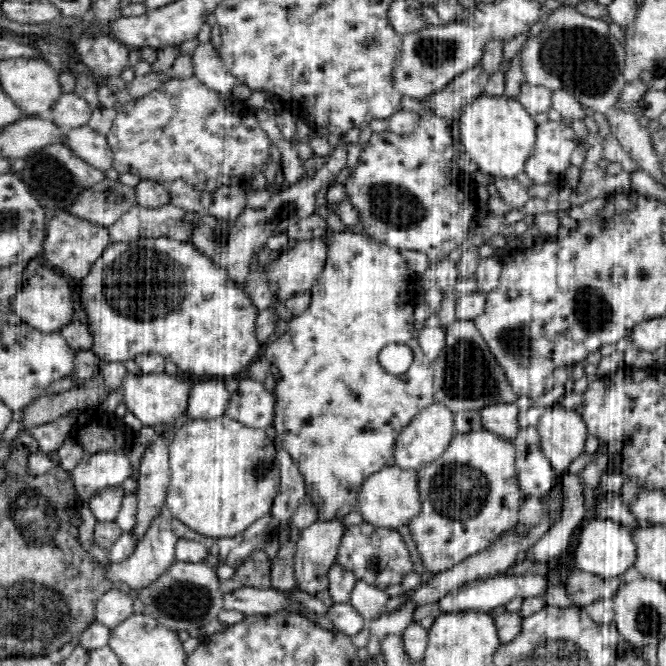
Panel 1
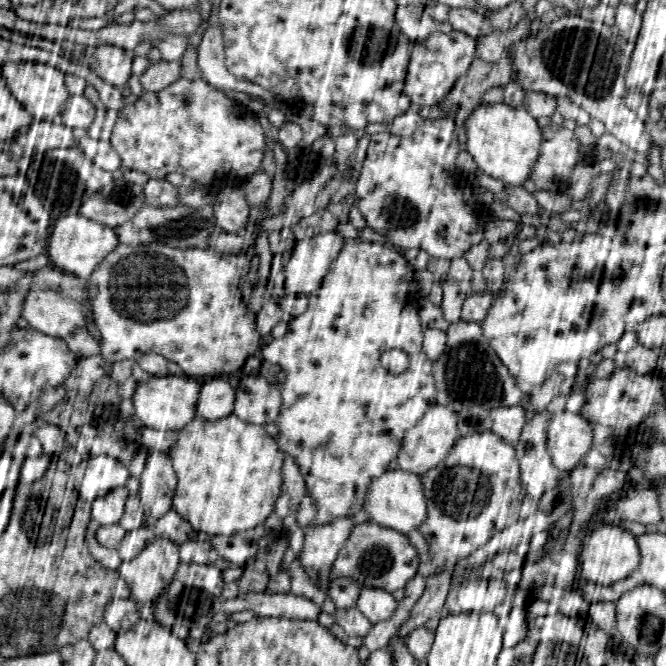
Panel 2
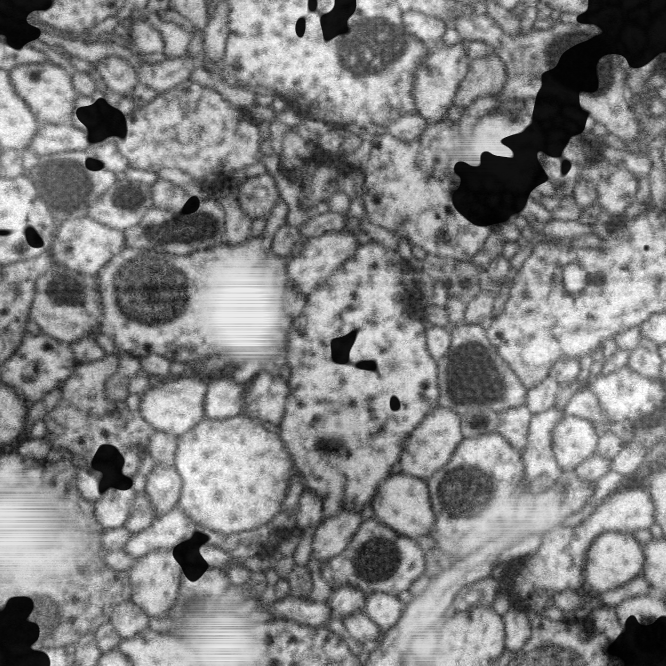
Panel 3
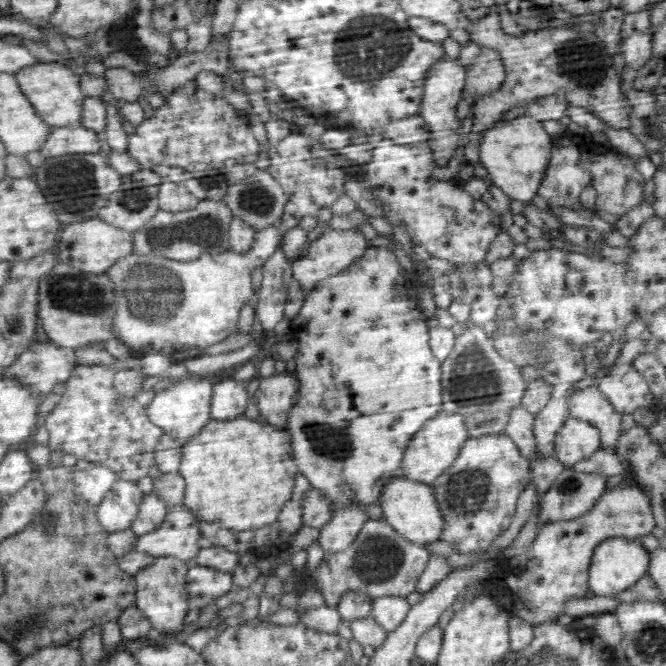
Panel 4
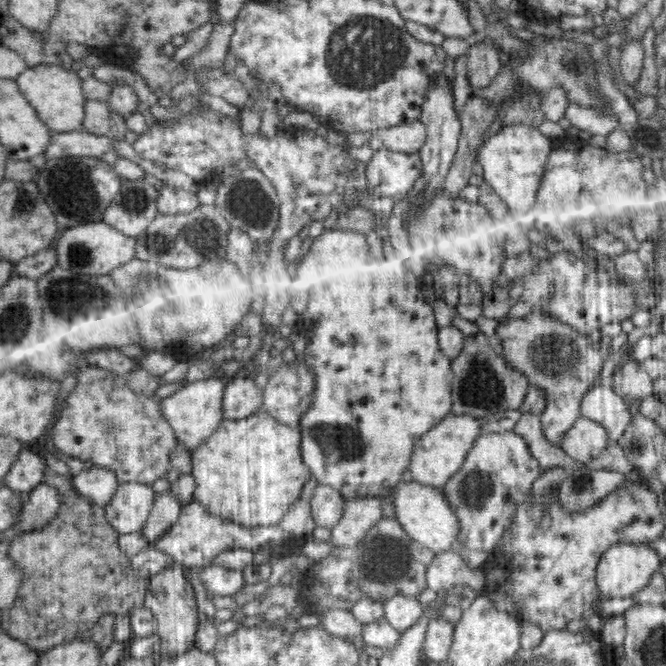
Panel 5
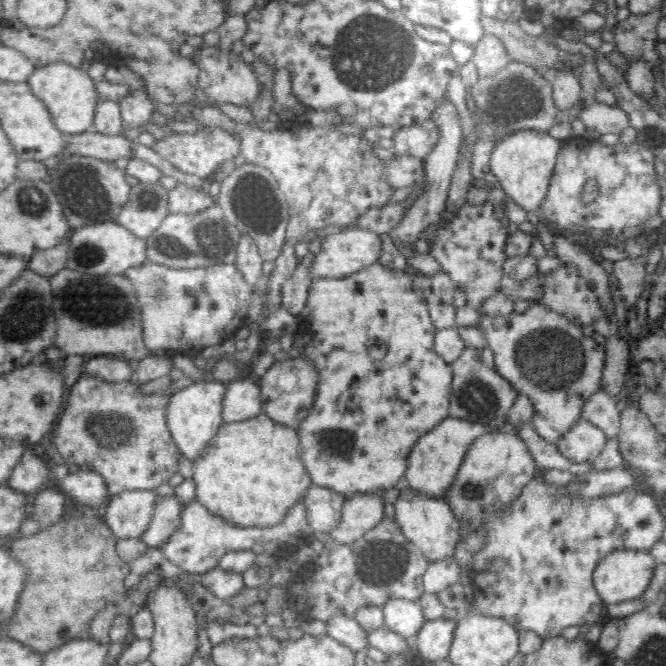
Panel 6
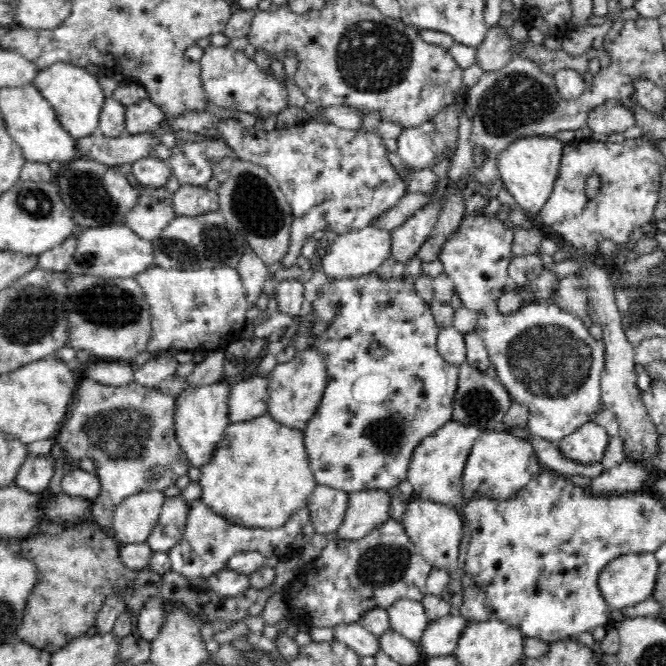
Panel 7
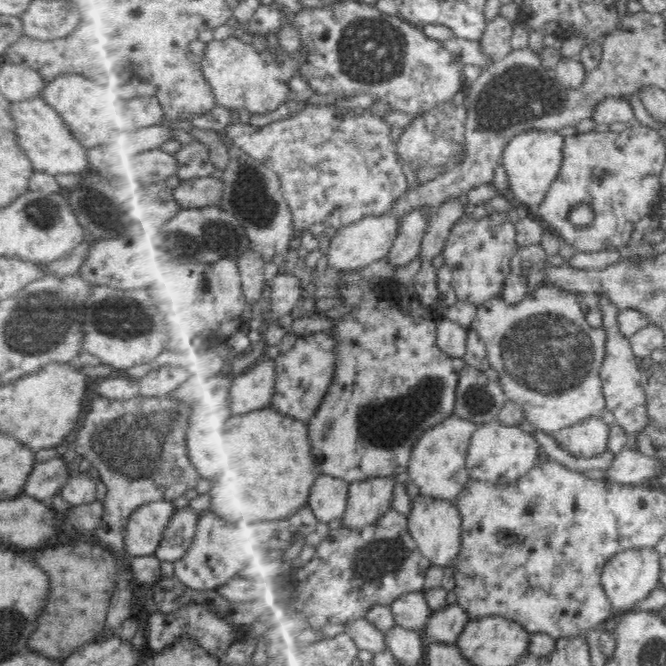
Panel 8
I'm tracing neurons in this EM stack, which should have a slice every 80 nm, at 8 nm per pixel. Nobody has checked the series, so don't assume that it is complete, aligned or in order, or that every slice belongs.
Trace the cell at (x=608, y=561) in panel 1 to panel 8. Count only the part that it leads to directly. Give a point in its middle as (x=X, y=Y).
(x=633, y=576)

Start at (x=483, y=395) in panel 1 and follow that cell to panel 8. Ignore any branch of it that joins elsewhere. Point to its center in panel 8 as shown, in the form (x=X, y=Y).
(x=480, y=401)

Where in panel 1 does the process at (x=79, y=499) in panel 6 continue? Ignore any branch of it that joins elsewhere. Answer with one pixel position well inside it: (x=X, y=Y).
(x=100, y=472)

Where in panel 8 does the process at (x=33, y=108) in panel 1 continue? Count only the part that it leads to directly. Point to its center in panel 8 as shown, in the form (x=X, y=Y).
(x=89, y=109)

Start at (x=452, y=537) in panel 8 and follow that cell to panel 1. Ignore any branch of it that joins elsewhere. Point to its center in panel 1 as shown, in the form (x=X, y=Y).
(x=391, y=498)

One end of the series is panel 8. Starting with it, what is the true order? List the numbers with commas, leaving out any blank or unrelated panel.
8, 7, 6, 5, 4, 3, 2, 1

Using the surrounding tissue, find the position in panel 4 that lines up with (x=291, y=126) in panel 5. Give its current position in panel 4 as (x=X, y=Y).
(x=297, y=124)

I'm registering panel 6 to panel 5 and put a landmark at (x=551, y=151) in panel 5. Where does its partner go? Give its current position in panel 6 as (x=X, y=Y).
(x=557, y=149)

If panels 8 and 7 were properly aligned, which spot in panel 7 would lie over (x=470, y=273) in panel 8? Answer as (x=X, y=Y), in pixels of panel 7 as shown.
(x=473, y=282)

